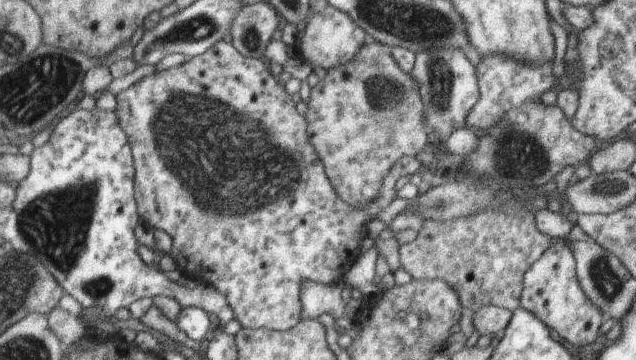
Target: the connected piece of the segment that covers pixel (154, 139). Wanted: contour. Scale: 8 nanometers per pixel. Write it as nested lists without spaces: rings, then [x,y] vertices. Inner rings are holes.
[[[227,39],[217,42],[204,54],[188,58],[180,66],[142,78],[125,91],[116,94],[116,112],[120,116],[122,128],[125,129],[133,145],[133,160],[136,169],[135,197],[141,218],[148,221],[153,228],[164,230],[172,238],[172,248],[169,254],[175,262],[178,262],[180,266],[184,264],[184,268],[192,276],[200,278],[206,284],[211,284],[226,296],[242,328],[267,328],[280,332],[288,331],[301,322],[300,282],[308,279],[322,284],[334,284],[338,279],[344,278],[354,261],[360,256],[358,247],[362,239],[367,236],[367,223],[376,220],[374,219],[376,213],[384,210],[394,200],[396,196],[394,188],[396,188],[396,180],[400,178],[400,174],[421,170],[421,164],[416,156],[403,156],[390,168],[377,198],[364,209],[358,211],[353,209],[345,200],[342,200],[329,179],[325,164],[309,136],[309,120],[306,114],[300,114],[296,110],[296,103],[292,100],[292,95],[284,90],[283,82],[284,78],[276,82],[276,78],[270,74],[270,67],[264,59],[244,56],[231,40]],[[196,156],[200,156],[200,172],[192,172],[192,166],[194,166],[192,162]]]

